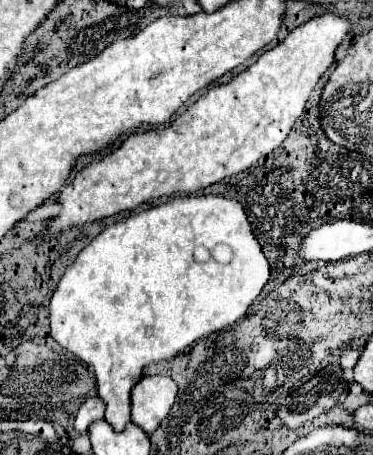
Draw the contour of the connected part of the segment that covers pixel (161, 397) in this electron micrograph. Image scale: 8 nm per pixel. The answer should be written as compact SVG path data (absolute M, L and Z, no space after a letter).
M143 376L137 386L131 388L131 420L147 434L153 432L177 396L177 386L169 376Z

